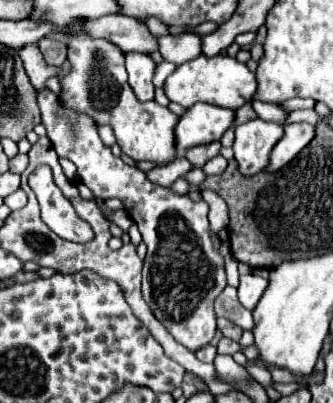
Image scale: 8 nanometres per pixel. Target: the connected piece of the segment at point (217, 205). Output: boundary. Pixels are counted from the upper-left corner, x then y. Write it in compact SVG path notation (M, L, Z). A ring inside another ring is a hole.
M203 190L203 200L209 204L209 224L215 234L219 234L223 228L227 228L229 214L227 214L227 204L215 194L213 190Z

